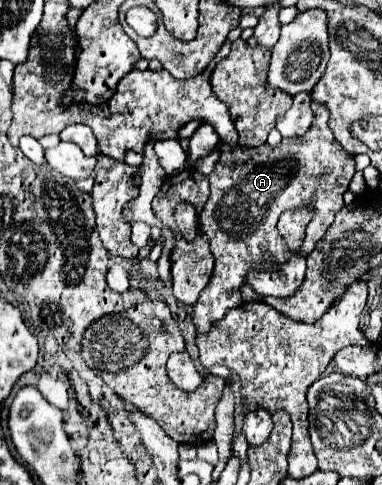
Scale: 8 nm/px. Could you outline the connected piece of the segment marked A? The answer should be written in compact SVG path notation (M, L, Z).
M313 103L315 121L303 137L281 139L277 147L229 147L221 145L221 159L209 175L211 195L199 213L199 227L211 243L215 269L209 285L201 291L193 307L193 325L197 333L211 331L213 323L223 319L225 311L241 305L239 287L249 269L261 267L261 259L269 259L263 251L271 251L275 261L285 261L287 251L277 231L277 219L287 209L311 207L312 219L306 228L303 255L311 253L315 243L333 223L335 213L343 209L343 193L355 173L353 157L343 151L329 129L329 111Z

